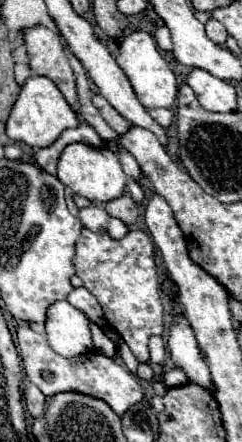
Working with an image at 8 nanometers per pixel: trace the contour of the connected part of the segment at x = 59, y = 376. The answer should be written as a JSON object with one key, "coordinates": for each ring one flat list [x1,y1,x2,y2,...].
{"coordinates":[[29,325,17,327,17,341,19,341,27,379,33,385,37,385,47,397,61,393,61,391,79,391,85,395,101,397,103,401,107,401,111,405,111,409,117,415,123,415,131,405,135,405,143,399,143,391,137,383,137,377,131,375,127,371,127,367,119,365,121,361,115,361,115,359,111,359,99,351,89,351,89,353,71,357,71,359,61,357,49,347,47,337,43,333,33,331]]}

